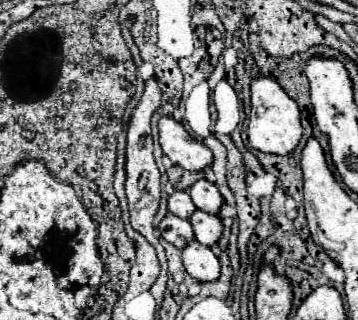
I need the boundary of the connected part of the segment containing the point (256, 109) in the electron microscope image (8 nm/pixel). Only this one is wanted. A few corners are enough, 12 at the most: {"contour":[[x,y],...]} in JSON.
{"contour":[[271,78],[251,82],[249,146],[289,154],[303,134],[295,100]]}

